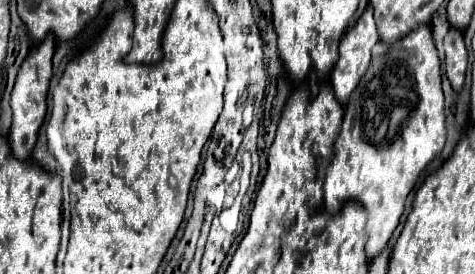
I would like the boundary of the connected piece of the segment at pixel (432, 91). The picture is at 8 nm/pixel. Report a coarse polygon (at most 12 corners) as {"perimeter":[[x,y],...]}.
{"perimeter":[[421,24],[377,42],[345,104],[325,208],[389,242],[445,146],[441,62]]}

